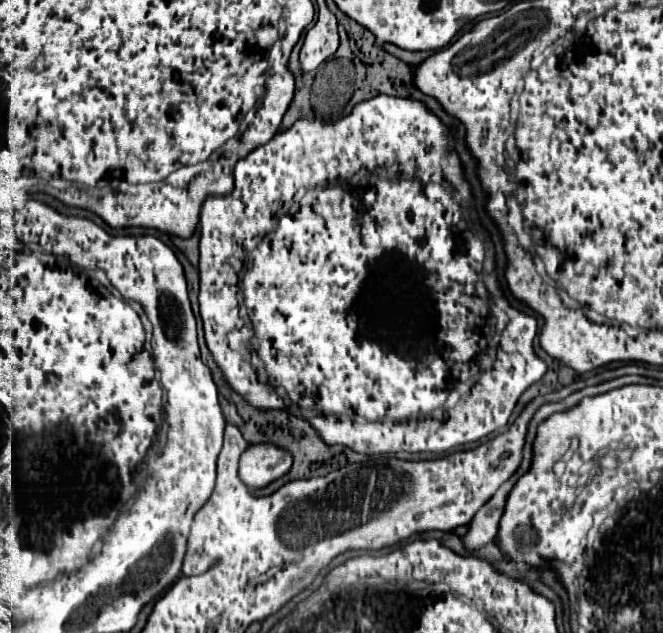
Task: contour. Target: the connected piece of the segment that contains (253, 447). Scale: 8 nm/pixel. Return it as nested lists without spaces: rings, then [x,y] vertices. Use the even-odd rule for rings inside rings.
[[[250,444],[240,458],[240,478],[248,488],[264,488],[292,466],[288,450],[276,444]]]

